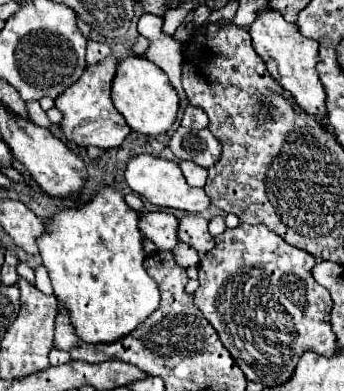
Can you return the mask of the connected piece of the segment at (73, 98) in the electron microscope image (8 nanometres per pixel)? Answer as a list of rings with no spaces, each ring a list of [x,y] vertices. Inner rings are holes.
[[[108,56],[104,62],[96,66],[88,66],[84,74],[56,98],[56,108],[64,114],[60,128],[64,130],[66,140],[84,148],[96,146],[96,148],[108,150],[108,148],[118,148],[128,136],[130,126],[126,124],[124,116],[114,108],[110,98],[110,86],[116,74],[116,64],[118,60]]]

